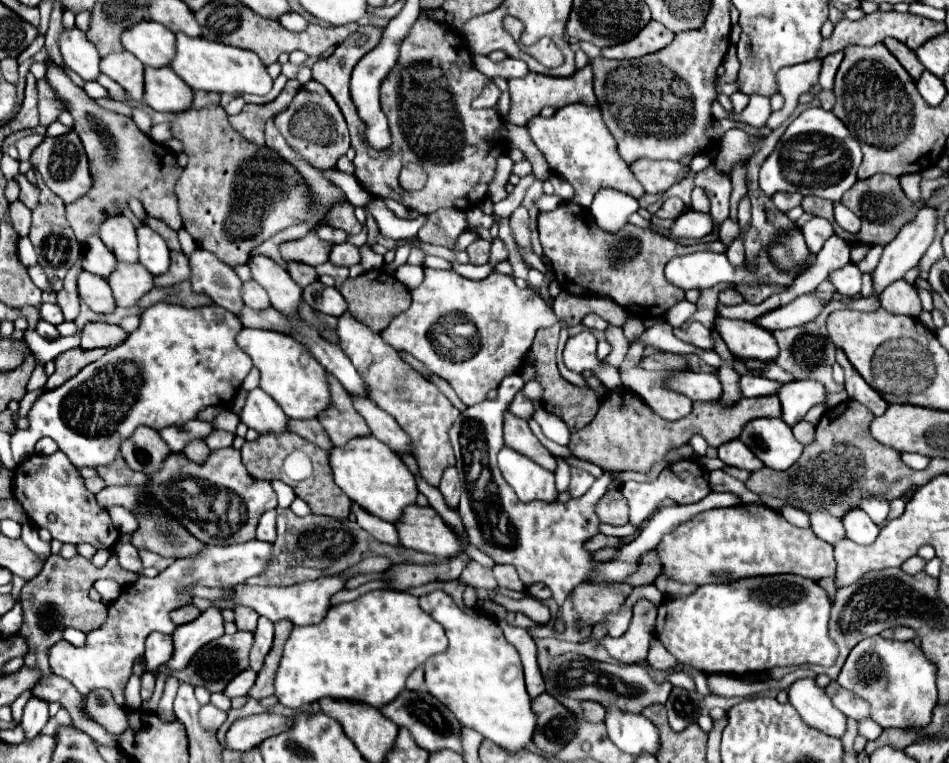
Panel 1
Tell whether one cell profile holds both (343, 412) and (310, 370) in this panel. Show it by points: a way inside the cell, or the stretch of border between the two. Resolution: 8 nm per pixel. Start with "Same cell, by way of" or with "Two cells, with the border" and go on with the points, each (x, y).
Two cells, with the border (317, 418), (327, 407), (329, 407), (330, 403), (331, 396), (329, 391), (329, 384), (326, 380), (327, 373)

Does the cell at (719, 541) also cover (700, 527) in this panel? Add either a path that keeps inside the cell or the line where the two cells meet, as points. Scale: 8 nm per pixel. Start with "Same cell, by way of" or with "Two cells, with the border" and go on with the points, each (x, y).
Same cell, by way of (709, 538)

